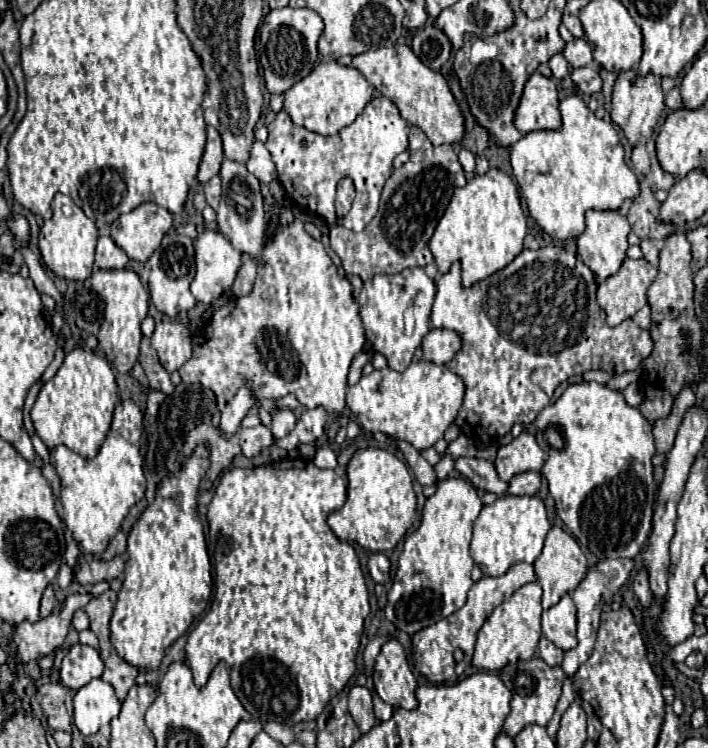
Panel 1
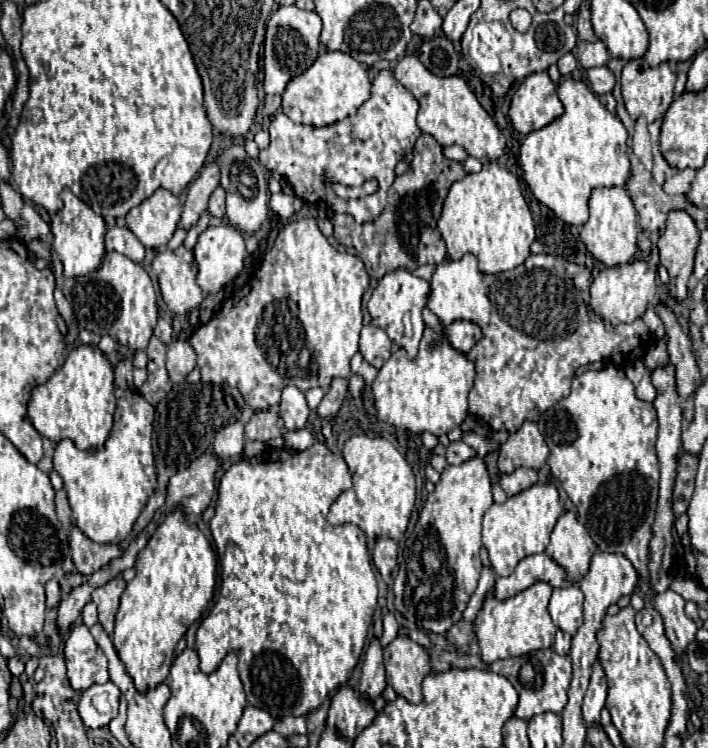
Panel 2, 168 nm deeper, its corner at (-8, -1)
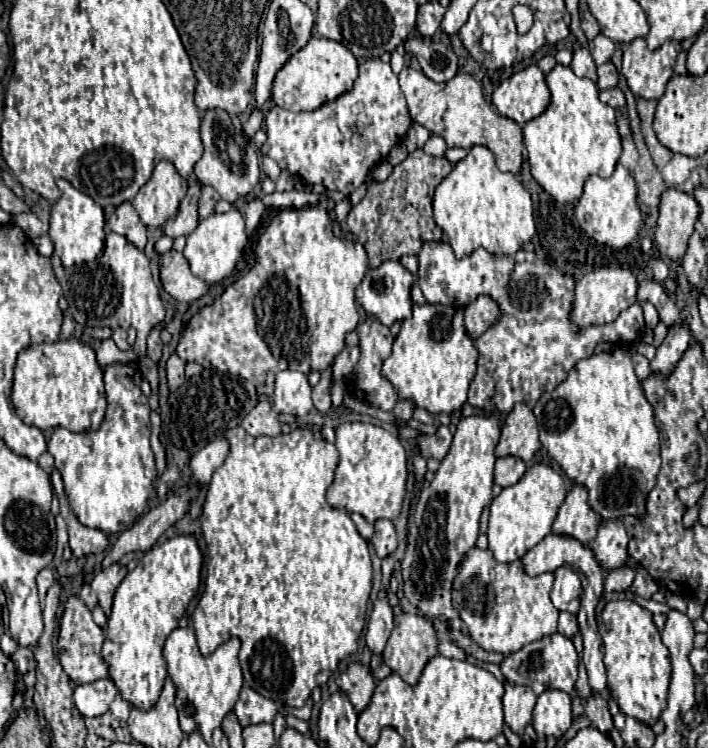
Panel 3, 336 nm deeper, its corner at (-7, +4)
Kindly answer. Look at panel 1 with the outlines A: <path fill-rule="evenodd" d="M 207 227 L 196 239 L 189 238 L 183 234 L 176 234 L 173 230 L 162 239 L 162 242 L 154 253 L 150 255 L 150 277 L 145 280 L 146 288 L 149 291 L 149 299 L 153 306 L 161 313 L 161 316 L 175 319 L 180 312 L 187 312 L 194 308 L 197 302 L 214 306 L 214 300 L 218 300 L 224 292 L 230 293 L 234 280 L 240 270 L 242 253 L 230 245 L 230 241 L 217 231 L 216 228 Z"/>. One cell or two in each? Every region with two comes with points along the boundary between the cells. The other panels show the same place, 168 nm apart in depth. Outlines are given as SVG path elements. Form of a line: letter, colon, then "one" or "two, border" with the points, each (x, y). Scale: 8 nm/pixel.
A: two, border (194, 240), (195, 273), (189, 290), (197, 301)

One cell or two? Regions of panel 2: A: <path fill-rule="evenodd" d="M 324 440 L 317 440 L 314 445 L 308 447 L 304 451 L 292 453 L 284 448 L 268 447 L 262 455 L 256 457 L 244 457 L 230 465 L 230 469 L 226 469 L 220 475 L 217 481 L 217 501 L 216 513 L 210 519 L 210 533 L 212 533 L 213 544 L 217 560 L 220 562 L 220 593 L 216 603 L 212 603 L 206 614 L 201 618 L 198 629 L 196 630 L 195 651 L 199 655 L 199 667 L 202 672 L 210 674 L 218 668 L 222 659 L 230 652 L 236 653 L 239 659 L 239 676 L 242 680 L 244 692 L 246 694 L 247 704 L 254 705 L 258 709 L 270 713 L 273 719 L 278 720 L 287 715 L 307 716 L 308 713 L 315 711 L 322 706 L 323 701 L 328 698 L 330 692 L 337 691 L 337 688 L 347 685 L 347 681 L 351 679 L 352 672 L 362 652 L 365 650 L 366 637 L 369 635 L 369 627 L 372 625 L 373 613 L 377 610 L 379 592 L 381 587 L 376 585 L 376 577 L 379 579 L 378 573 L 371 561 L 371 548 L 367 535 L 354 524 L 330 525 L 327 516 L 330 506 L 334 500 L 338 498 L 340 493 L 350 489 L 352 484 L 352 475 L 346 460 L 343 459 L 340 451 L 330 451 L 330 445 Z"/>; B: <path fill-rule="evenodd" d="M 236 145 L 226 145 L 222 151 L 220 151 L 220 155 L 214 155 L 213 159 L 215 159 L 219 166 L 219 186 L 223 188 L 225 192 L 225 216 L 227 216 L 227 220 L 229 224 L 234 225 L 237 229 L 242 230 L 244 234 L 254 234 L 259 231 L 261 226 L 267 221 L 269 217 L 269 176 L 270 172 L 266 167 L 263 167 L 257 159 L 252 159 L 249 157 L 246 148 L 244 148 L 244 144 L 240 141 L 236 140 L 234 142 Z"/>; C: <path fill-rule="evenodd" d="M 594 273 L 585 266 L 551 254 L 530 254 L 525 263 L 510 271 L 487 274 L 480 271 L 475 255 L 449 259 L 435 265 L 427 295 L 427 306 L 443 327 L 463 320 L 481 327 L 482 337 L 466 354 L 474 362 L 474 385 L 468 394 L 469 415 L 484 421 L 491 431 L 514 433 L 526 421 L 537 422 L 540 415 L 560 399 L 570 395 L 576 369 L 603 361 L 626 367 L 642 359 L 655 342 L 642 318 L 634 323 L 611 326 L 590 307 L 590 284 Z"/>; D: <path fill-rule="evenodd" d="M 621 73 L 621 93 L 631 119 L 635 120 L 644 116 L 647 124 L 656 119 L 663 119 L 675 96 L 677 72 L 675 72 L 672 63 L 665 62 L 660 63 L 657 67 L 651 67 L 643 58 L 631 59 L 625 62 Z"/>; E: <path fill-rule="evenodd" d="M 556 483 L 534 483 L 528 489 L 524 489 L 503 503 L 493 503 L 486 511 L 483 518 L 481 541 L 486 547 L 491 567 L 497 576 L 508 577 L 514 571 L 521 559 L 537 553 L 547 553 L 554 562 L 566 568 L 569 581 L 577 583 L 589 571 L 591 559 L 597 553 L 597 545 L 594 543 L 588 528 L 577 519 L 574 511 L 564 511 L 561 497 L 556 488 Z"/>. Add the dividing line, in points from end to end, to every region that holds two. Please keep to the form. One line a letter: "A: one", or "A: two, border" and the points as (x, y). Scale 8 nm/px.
A: one
B: one
C: one
D: one
E: two, border (564, 511), (557, 518), (551, 529), (545, 551)

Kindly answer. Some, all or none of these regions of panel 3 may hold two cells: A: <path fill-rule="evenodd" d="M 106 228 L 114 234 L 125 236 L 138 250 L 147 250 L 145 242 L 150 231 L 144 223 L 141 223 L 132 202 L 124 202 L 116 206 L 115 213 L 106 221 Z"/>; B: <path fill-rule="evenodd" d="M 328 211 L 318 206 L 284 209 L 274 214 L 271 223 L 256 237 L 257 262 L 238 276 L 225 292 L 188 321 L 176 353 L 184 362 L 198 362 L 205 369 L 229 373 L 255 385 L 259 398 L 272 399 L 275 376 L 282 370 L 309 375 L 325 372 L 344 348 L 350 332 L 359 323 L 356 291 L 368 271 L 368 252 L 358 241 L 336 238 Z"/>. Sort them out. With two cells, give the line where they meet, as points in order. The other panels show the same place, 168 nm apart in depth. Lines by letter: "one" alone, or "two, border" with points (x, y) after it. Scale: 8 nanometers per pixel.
A: one
B: one

